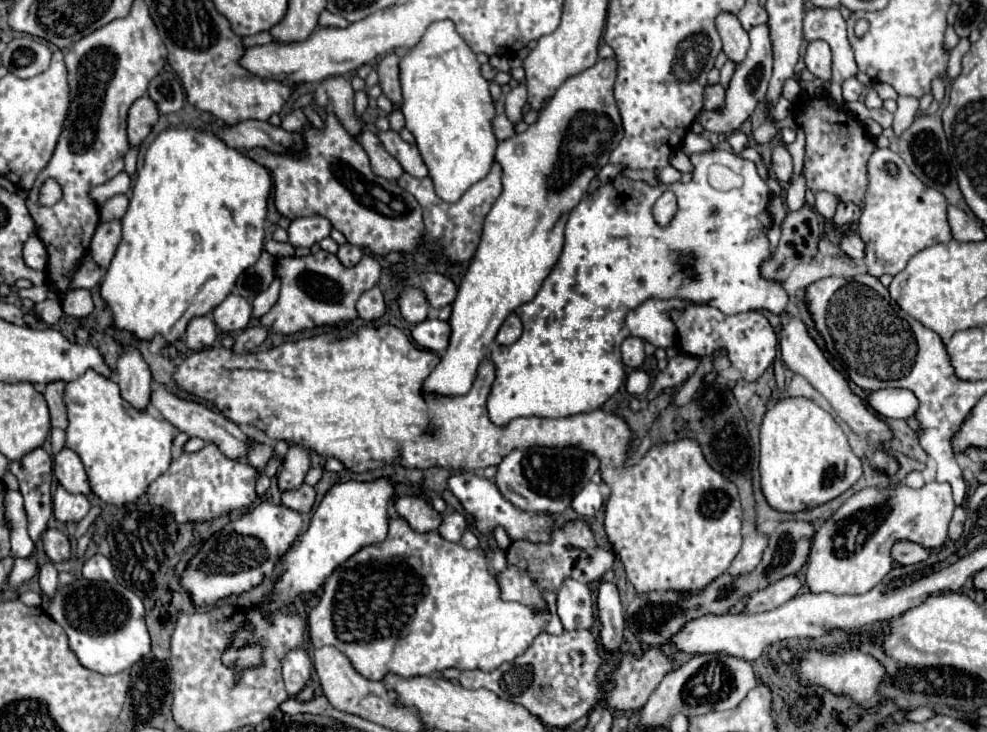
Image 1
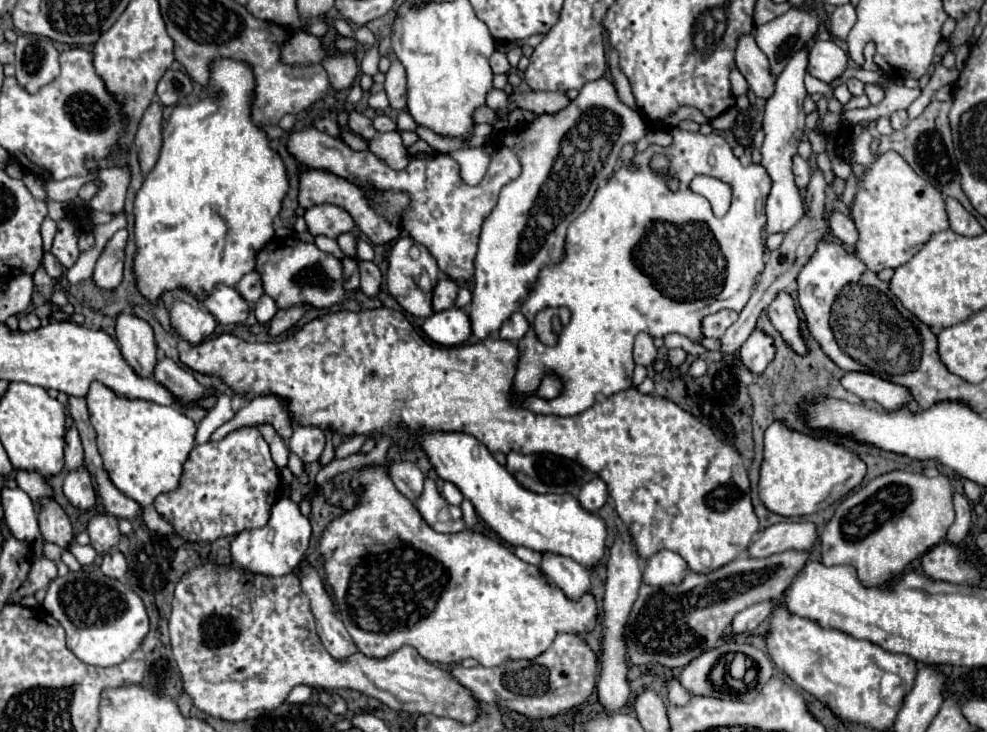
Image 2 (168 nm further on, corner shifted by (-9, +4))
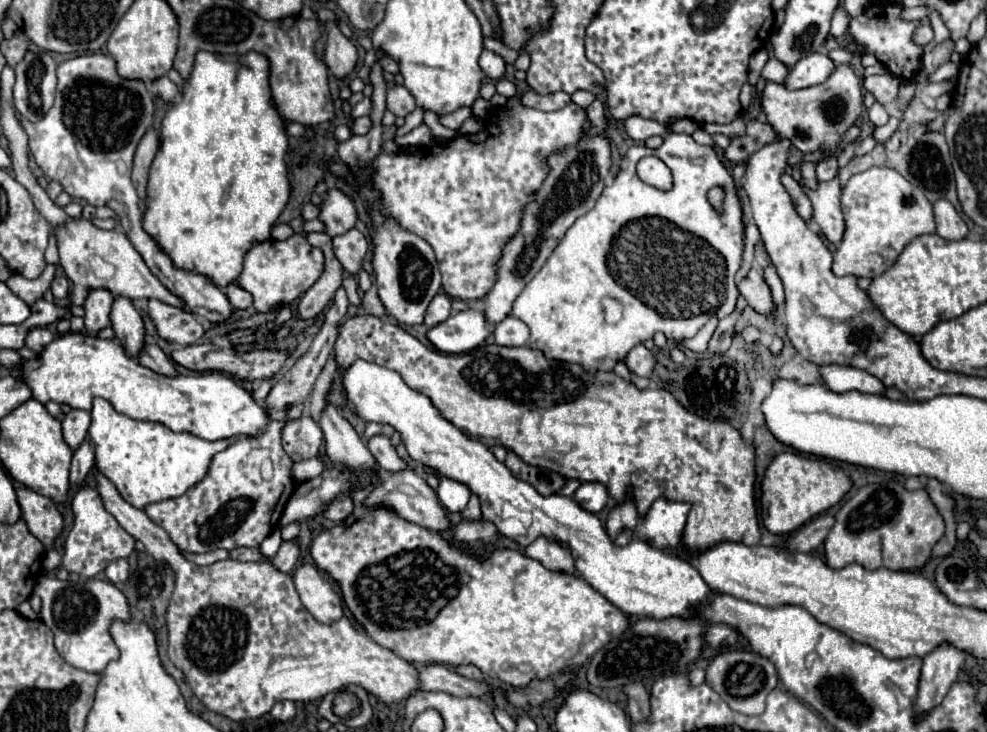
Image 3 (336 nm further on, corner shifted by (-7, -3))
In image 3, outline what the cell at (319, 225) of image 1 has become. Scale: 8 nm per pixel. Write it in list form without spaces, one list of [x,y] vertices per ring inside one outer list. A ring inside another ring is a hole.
[[[330,190],[326,200],[322,202],[318,220],[326,226],[328,236],[346,234],[356,224],[356,210],[350,198],[346,198],[340,190]]]

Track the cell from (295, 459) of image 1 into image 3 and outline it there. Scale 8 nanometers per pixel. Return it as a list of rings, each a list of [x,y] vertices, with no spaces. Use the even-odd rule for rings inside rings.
[[[310,416],[290,420],[282,430],[282,448],[294,462],[318,456],[320,446],[322,430]]]

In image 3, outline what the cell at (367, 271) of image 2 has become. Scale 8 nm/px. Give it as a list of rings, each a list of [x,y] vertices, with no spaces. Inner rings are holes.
[[[356,228],[334,238],[334,254],[344,266],[344,270],[350,272],[352,276],[360,272],[362,258],[366,256],[366,252],[368,252],[368,242]]]

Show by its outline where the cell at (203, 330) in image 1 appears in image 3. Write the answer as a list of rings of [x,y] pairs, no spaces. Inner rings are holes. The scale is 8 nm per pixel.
[[[152,298],[148,302],[148,314],[152,316],[160,338],[176,344],[196,344],[204,336],[204,326],[186,310],[170,306],[162,300]]]

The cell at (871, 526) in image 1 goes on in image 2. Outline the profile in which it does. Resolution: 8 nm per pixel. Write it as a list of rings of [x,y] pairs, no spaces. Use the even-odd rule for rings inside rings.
[[[892,471],[872,479],[866,487],[860,487],[838,505],[834,517],[828,521],[820,533],[822,545],[822,563],[832,565],[852,565],[858,571],[862,585],[880,585],[892,577],[892,573],[904,571],[910,563],[922,557],[928,549],[944,541],[948,527],[954,523],[954,505],[952,505],[952,487],[946,475],[926,477],[922,473]]]

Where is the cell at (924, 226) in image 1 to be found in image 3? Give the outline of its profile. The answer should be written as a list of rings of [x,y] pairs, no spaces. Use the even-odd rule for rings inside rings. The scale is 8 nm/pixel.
[[[888,166],[868,168],[848,180],[842,190],[842,212],[846,232],[834,252],[832,268],[836,276],[882,276],[882,272],[894,266],[894,260],[898,260],[902,248],[906,248],[914,236],[936,232],[934,210],[924,192],[914,188],[900,172]]]

